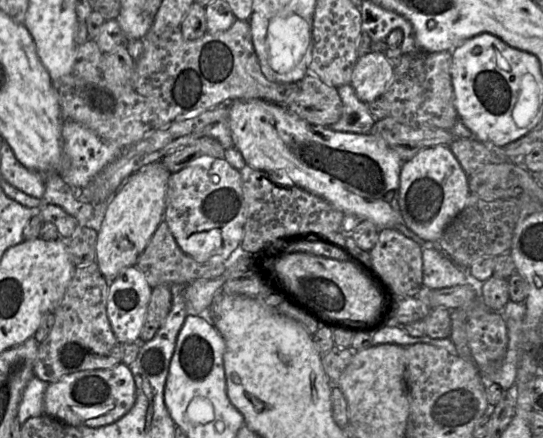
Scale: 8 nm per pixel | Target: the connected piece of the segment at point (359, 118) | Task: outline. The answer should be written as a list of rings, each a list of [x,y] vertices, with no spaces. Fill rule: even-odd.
[[[351,85],[337,88],[343,105],[341,118],[329,126],[337,132],[368,134],[376,120],[371,116],[367,103],[361,101]]]

